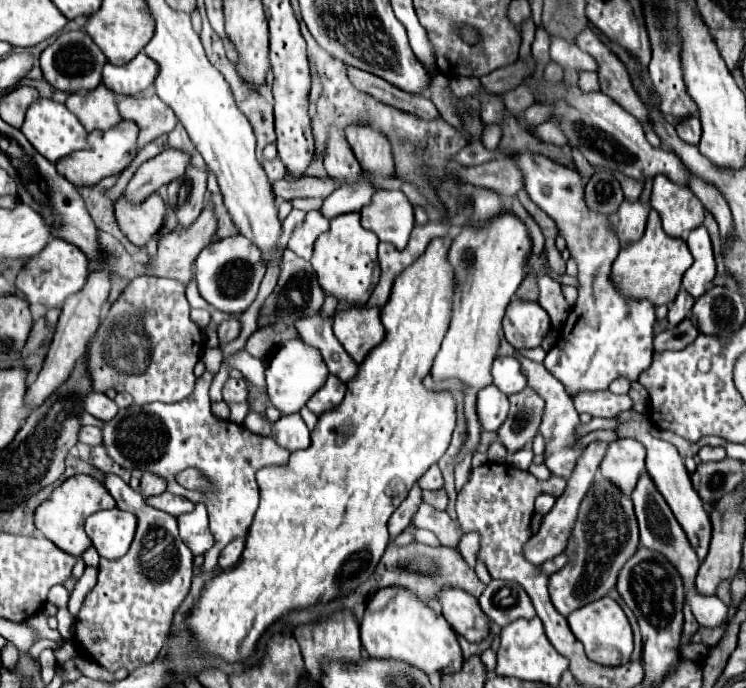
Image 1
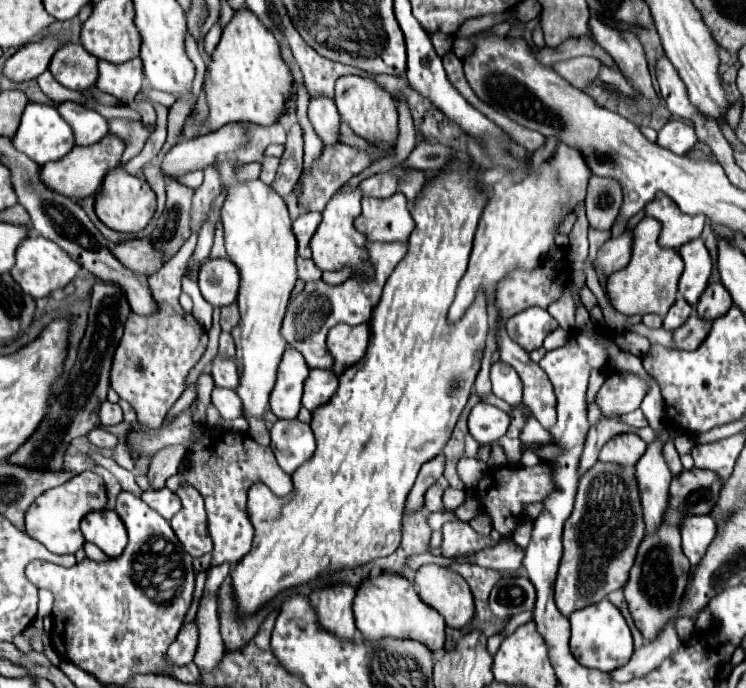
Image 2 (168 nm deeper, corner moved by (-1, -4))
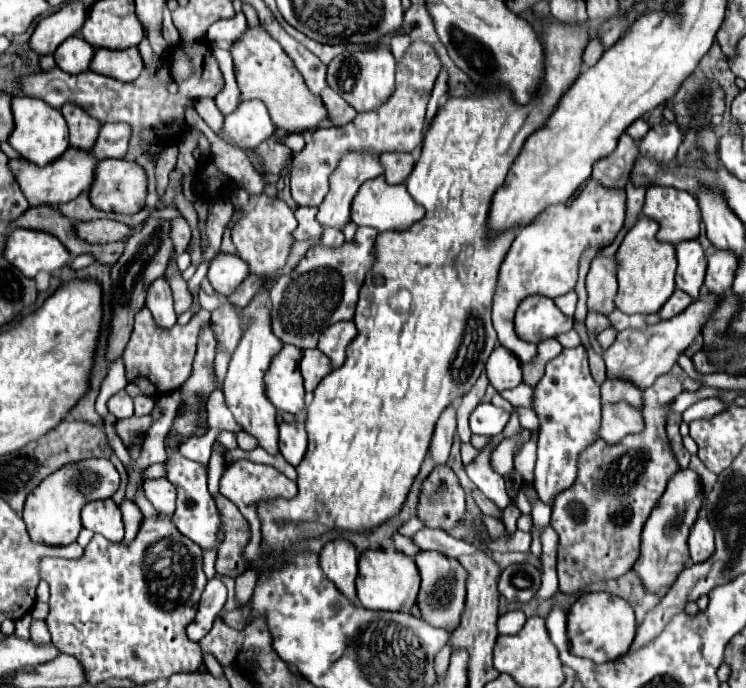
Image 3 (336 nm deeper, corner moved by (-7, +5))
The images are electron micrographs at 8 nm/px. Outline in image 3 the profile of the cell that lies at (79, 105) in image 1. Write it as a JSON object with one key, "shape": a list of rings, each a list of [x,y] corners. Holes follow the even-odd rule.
{"shape":[[[66,103],[60,111],[70,129],[70,147],[80,149],[80,151],[92,149],[92,143],[96,141],[100,123],[96,119],[92,119],[90,115],[86,115],[80,107],[70,105],[70,103]]]}

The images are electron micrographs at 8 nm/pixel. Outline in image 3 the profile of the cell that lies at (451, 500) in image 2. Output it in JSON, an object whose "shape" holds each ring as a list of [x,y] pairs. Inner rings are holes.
{"shape":[[[474,489],[472,491],[472,497],[474,497],[474,501],[478,503],[478,507],[482,509],[482,513],[484,515],[490,515],[490,517],[496,517],[496,519],[502,519],[502,509],[498,509],[482,491],[478,491],[478,489]]]}

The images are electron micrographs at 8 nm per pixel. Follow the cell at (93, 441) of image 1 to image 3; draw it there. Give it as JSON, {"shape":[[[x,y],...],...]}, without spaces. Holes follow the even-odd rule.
{"shape":[[[150,415],[146,417],[128,417],[128,419],[118,419],[116,423],[116,433],[124,441],[126,449],[130,449],[134,443],[142,443],[142,435],[148,431],[148,427],[154,423]]]}

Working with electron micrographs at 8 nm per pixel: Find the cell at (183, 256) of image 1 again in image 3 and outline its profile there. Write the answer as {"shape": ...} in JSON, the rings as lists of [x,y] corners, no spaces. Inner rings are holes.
{"shape":[[[94,219],[74,223],[74,231],[76,237],[86,243],[112,243],[112,241],[124,241],[130,233],[130,227],[112,219]]]}

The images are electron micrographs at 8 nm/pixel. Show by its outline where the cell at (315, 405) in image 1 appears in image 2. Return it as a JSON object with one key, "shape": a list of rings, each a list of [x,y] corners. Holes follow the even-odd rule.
{"shape":[[[310,370],[310,376],[304,384],[304,396],[302,406],[306,410],[316,410],[318,406],[330,402],[330,398],[338,390],[338,376],[330,370]]]}

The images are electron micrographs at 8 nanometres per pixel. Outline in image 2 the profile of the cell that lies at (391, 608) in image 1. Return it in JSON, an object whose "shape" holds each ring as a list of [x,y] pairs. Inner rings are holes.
{"shape":[[[380,574],[376,578],[368,578],[356,592],[354,600],[354,616],[356,628],[364,636],[366,642],[378,642],[384,638],[394,640],[412,640],[420,642],[430,652],[444,650],[446,644],[446,624],[438,612],[420,600],[414,584],[396,574]]]}

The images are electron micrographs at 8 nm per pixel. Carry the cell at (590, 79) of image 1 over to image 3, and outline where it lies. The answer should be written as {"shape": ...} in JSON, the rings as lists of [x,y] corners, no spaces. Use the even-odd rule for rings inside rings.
{"shape":[[[592,39],[584,51],[584,63],[588,67],[592,67],[602,57],[602,53],[604,53],[604,45],[598,39]]]}

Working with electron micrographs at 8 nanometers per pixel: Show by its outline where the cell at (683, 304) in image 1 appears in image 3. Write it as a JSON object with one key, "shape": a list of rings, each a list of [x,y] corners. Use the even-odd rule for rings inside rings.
{"shape":[[[676,289],[676,291],[672,293],[672,297],[662,305],[662,309],[658,311],[658,315],[660,315],[660,319],[670,319],[670,317],[682,313],[690,303],[692,303],[692,297],[686,295],[684,291]]]}

